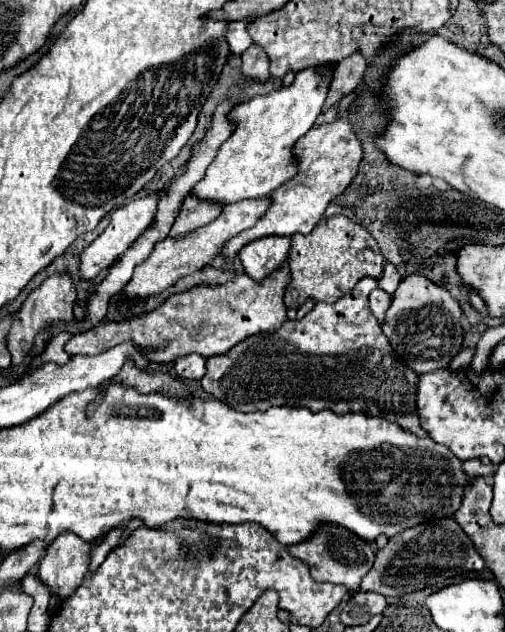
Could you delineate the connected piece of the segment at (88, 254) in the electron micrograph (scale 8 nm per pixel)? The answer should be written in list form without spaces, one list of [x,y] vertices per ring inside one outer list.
[[[155,192],[155,194],[149,194],[147,198],[139,198],[139,200],[133,200],[129,202],[127,206],[123,208],[117,208],[111,216],[111,224],[107,226],[107,230],[97,238],[93,240],[83,252],[81,252],[81,262],[79,262],[79,278],[81,280],[91,280],[95,276],[99,276],[105,268],[109,268],[115,258],[119,254],[123,254],[123,250],[127,250],[135,238],[149,226],[149,222],[153,220],[155,216],[155,210],[157,210],[157,200],[163,192]]]

